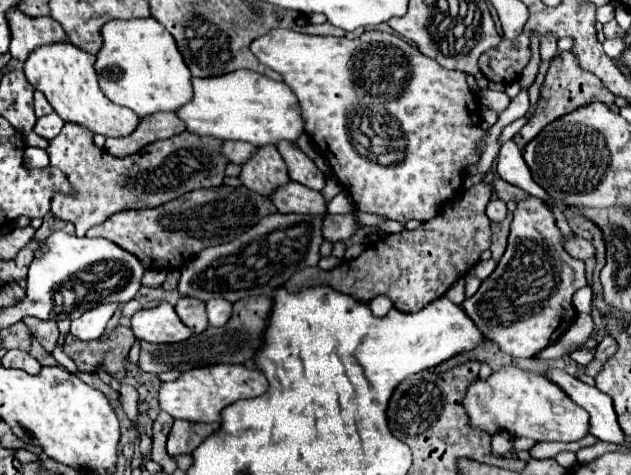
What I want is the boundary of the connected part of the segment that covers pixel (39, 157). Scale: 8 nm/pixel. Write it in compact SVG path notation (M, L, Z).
M27 147L25 149L25 165L27 167L47 167L49 165L49 157L47 157L45 149Z

